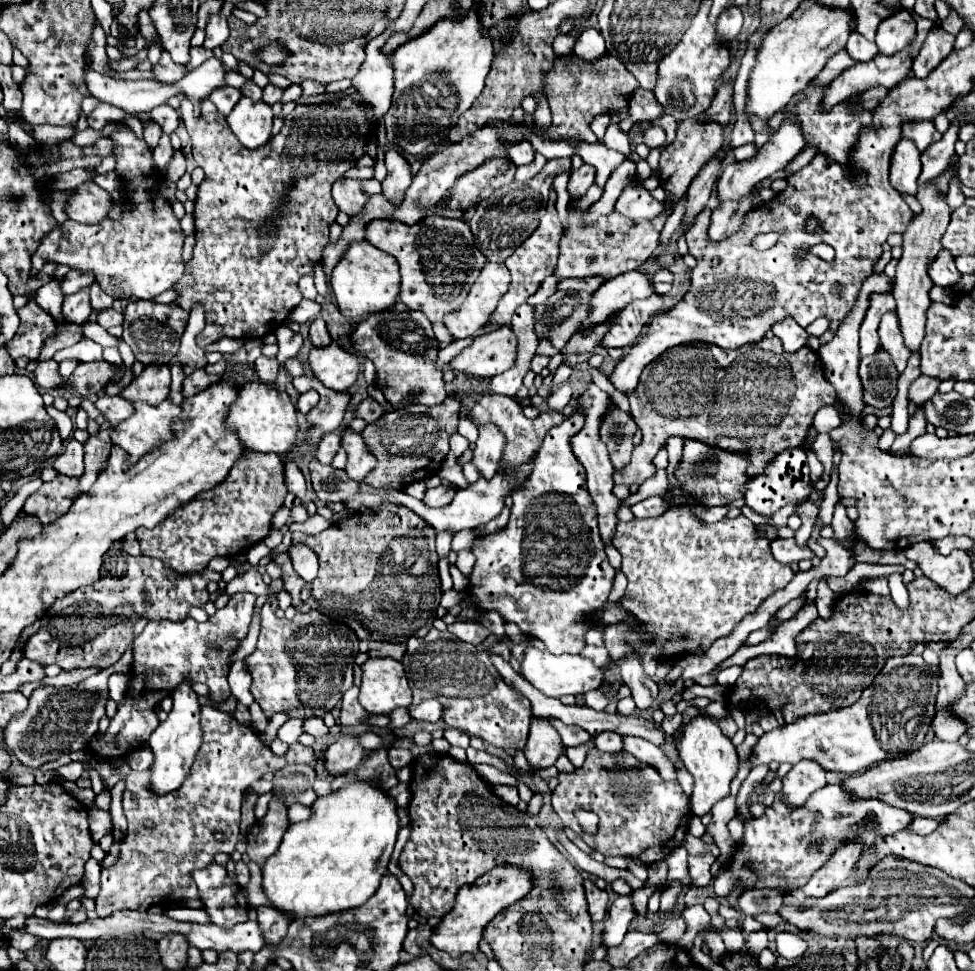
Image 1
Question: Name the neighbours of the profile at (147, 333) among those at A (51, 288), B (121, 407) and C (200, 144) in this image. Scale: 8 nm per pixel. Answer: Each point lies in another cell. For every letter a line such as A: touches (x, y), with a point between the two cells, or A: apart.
A: apart
B: apart
C: touches (181, 306)

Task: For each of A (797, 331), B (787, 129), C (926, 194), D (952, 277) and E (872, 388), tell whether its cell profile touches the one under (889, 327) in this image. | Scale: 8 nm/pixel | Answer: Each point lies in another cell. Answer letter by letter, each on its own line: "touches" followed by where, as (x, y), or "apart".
A: apart
B: apart
C: touches (901, 333)
D: apart
E: touches (890, 358)

